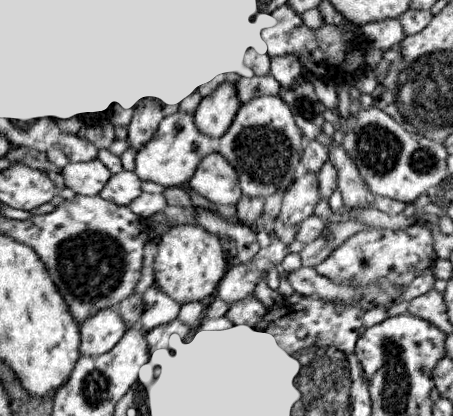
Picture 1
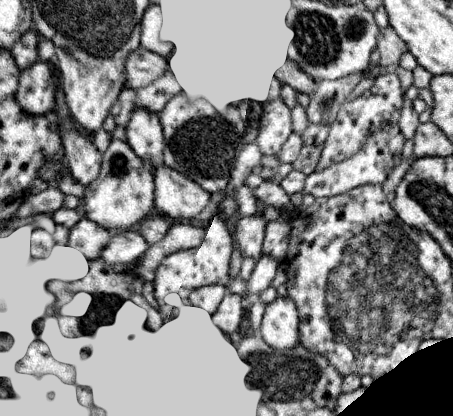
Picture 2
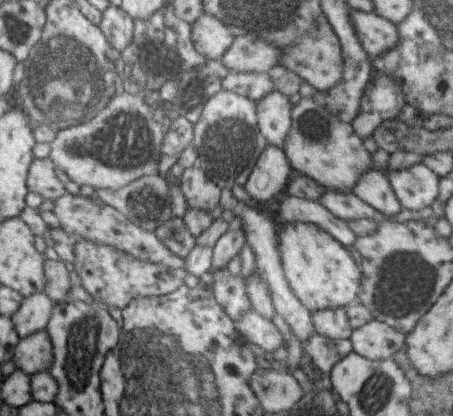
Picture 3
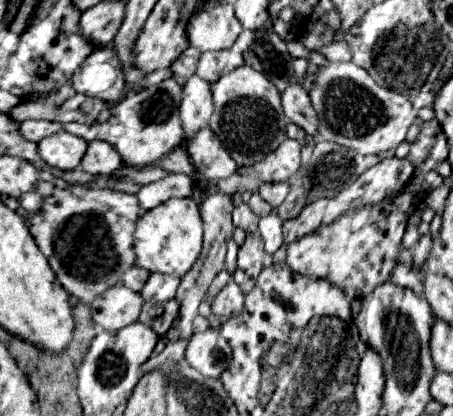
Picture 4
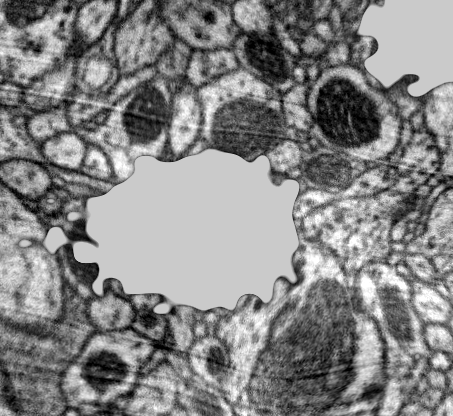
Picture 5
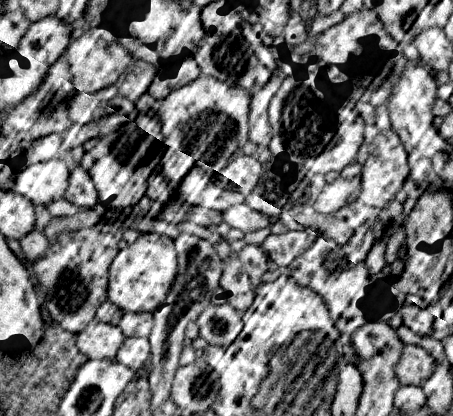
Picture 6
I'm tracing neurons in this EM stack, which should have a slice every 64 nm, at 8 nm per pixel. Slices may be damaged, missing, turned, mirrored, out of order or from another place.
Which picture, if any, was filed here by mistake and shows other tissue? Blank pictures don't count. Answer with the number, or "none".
none

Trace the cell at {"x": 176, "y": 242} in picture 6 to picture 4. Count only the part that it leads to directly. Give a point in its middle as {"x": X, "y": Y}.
{"x": 216, "y": 219}

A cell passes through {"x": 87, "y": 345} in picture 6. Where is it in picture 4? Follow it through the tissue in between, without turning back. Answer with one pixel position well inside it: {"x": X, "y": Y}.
{"x": 119, "y": 307}

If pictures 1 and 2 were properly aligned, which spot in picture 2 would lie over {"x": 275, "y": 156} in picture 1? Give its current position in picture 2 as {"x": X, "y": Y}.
{"x": 219, "y": 146}

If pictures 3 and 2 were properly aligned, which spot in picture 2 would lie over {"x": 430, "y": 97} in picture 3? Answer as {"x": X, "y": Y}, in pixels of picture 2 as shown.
{"x": 5, "y": 186}

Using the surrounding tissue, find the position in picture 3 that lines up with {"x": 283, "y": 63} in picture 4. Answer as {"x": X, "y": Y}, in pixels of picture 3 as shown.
{"x": 185, "y": 90}

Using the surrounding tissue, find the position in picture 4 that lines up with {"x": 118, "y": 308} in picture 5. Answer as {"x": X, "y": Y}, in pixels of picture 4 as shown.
{"x": 126, "y": 302}

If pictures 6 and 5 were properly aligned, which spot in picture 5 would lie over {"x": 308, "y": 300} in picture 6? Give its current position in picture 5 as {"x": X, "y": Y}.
{"x": 319, "y": 248}

